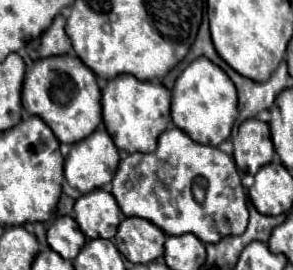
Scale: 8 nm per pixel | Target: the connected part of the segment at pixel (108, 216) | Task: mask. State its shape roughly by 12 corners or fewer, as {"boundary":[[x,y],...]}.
{"boundary":[[102,188],[82,194],[74,218],[88,238],[114,238],[122,220]]}

